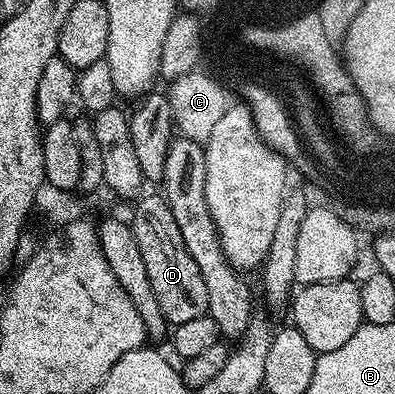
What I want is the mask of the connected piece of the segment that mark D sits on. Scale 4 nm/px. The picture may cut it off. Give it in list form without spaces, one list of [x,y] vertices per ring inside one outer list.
[[[143,197],[135,202],[136,210],[133,211],[132,217],[130,216],[130,224],[150,278],[150,287],[158,299],[158,307],[162,309],[162,315],[169,326],[175,327],[207,314],[206,283],[202,283],[202,273],[198,264],[191,258],[183,243],[182,234],[178,231],[166,197]]]

